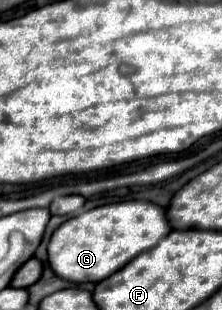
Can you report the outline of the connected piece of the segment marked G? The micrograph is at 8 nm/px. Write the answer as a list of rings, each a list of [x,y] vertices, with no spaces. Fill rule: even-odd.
[[[121,201],[95,207],[67,219],[51,235],[47,253],[53,273],[71,283],[99,283],[119,271],[141,251],[155,247],[171,233],[165,209],[149,201]]]

